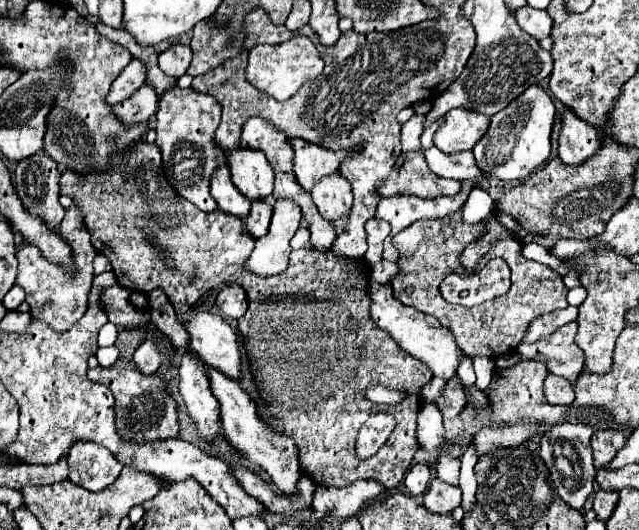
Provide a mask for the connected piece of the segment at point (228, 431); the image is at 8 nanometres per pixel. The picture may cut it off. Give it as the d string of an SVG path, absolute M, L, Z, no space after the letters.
M205 364L205 374L209 378L213 396L221 404L221 424L223 424L225 440L233 448L237 448L239 452L243 452L253 464L261 466L271 476L273 484L281 492L285 492L285 494L293 492L297 478L301 478L301 468L299 468L299 458L297 458L297 446L293 446L293 440L287 438L287 436L283 436L283 434L275 434L269 426L265 426L259 420L255 402L247 394L243 394L241 386L233 378L225 376L221 370L215 370L209 364Z

